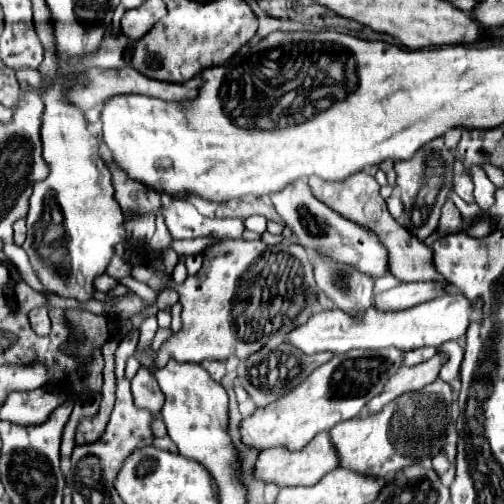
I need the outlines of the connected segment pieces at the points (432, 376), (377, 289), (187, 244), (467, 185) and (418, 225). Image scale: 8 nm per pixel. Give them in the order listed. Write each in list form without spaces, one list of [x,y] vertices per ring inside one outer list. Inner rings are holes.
[[[436,352],[436,354],[434,354],[428,362],[424,362],[424,364],[418,364],[418,366],[412,366],[412,368],[402,366],[402,368],[398,370],[398,374],[394,374],[394,376],[386,382],[384,390],[382,390],[376,398],[372,398],[372,402],[368,404],[368,412],[370,412],[370,414],[378,412],[380,408],[384,408],[388,402],[396,400],[396,398],[398,398],[400,394],[404,394],[404,392],[422,390],[424,386],[428,386],[430,382],[434,382],[434,380],[438,378],[440,368],[444,366],[444,362],[446,362],[446,356],[444,356],[442,352]]]
[[[386,274],[384,278],[378,278],[378,280],[376,280],[376,284],[374,284],[374,296],[376,296],[376,294],[380,294],[380,292],[386,292],[386,290],[390,290],[390,288],[398,286],[398,284],[400,284],[400,280],[390,278],[390,274]]]
[[[198,238],[198,240],[174,240],[172,248],[180,254],[180,256],[188,256],[188,254],[204,254],[202,250],[206,250],[206,246],[210,244],[210,238]]]
[[[468,170],[460,172],[460,176],[454,176],[454,192],[456,192],[462,200],[474,202],[472,190],[474,190],[474,184],[472,184],[472,178],[470,178]]]
[[[444,136],[424,144],[410,160],[398,160],[394,162],[396,170],[396,184],[400,188],[400,198],[404,202],[404,226],[416,234],[416,238],[424,240],[428,234],[432,234],[438,226],[440,208],[448,198],[448,192],[452,188],[452,170],[454,170],[454,154],[450,148],[444,146]],[[424,180],[442,180],[442,188],[434,192],[434,196],[428,196],[424,188]]]

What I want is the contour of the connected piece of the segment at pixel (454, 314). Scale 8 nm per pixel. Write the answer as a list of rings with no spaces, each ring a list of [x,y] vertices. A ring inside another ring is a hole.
[[[446,292],[436,300],[416,304],[408,310],[398,312],[384,312],[376,306],[370,306],[364,312],[348,314],[344,310],[326,310],[320,314],[314,314],[304,326],[298,326],[290,332],[290,344],[300,348],[304,354],[316,354],[316,352],[348,352],[354,348],[388,348],[394,346],[398,350],[414,350],[422,346],[434,346],[448,340],[458,340],[466,336],[466,330],[472,322],[482,320],[482,304],[472,304],[464,294],[460,292]]]

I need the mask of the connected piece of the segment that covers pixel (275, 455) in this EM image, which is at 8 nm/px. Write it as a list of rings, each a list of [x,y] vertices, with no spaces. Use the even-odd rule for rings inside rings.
[[[318,434],[302,450],[288,450],[284,446],[262,450],[262,454],[258,456],[258,462],[256,462],[256,474],[264,482],[268,482],[268,484],[274,482],[280,488],[284,488],[284,486],[312,486],[324,474],[336,470],[338,466],[340,466],[340,456],[330,440],[330,434]]]

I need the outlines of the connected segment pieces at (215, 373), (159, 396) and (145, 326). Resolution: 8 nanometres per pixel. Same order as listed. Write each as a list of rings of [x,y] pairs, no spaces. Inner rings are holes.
[[[206,360],[202,362],[202,368],[212,376],[212,380],[220,382],[226,374],[226,368],[224,368],[224,362],[218,362],[218,360]]]
[[[140,368],[132,378],[134,402],[140,408],[146,408],[152,414],[158,414],[164,404],[164,394],[156,382],[156,376],[148,368]]]
[[[154,316],[142,322],[142,326],[140,326],[140,342],[138,342],[138,350],[140,352],[148,352],[150,350],[150,342],[152,342],[156,330],[158,330],[158,324],[156,324]]]

